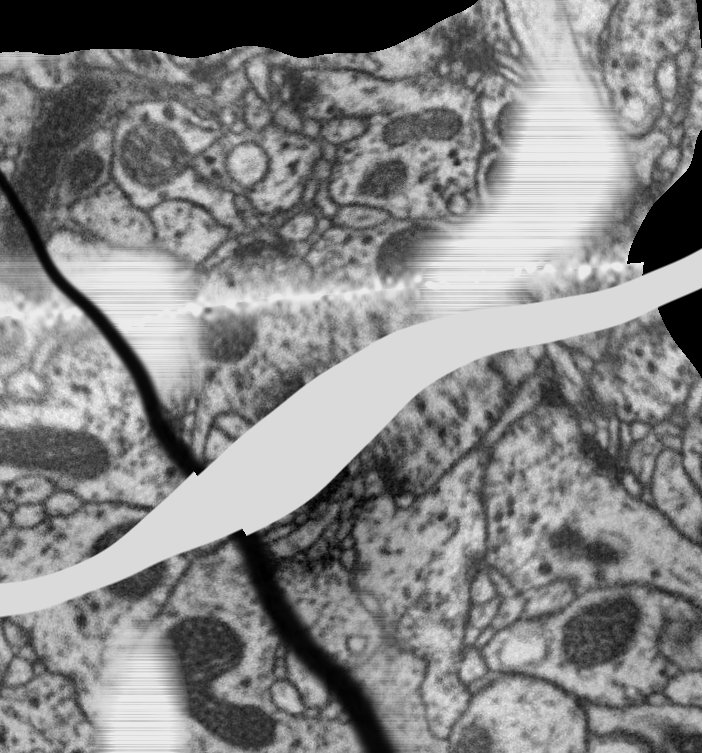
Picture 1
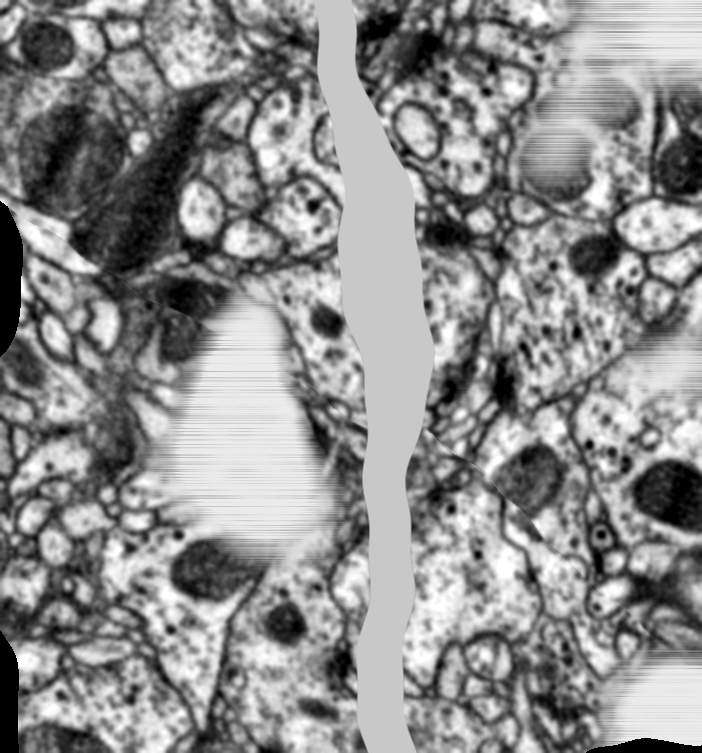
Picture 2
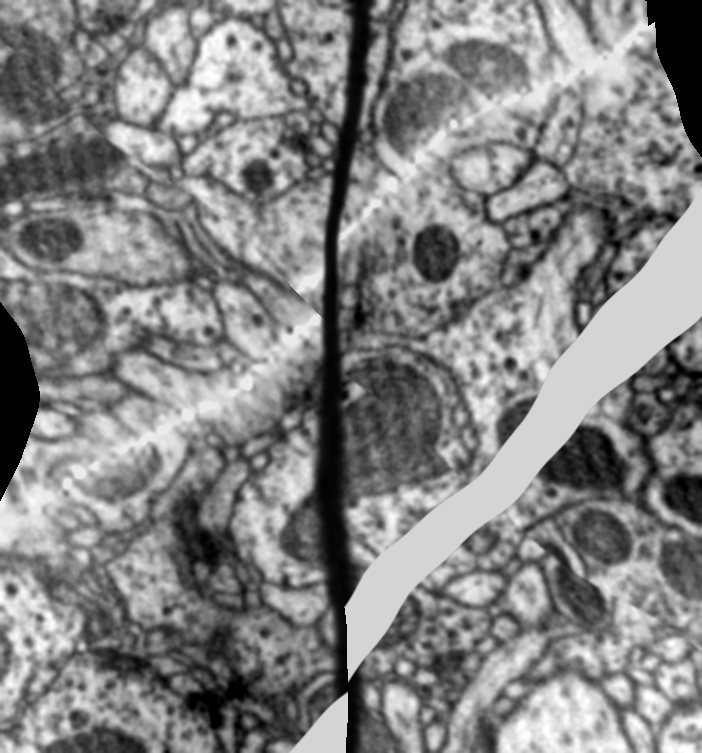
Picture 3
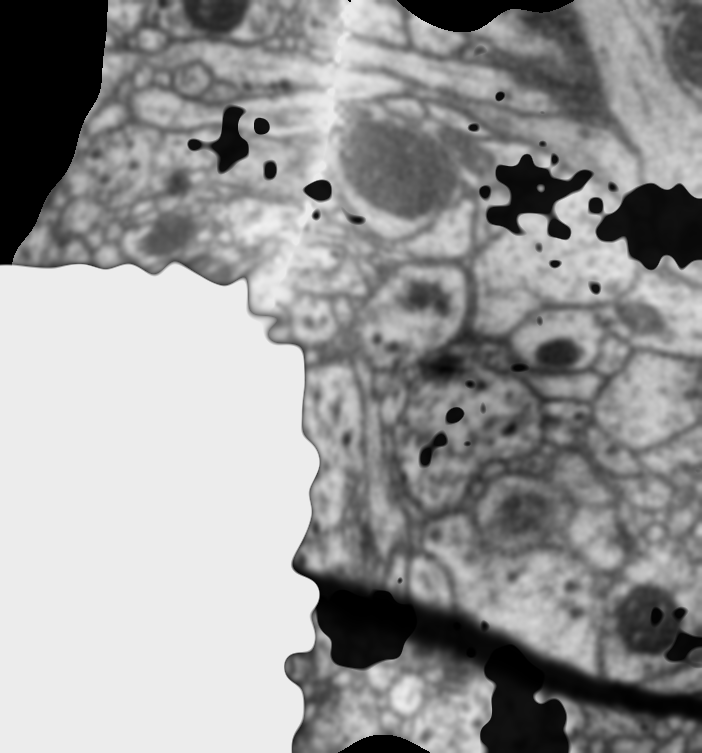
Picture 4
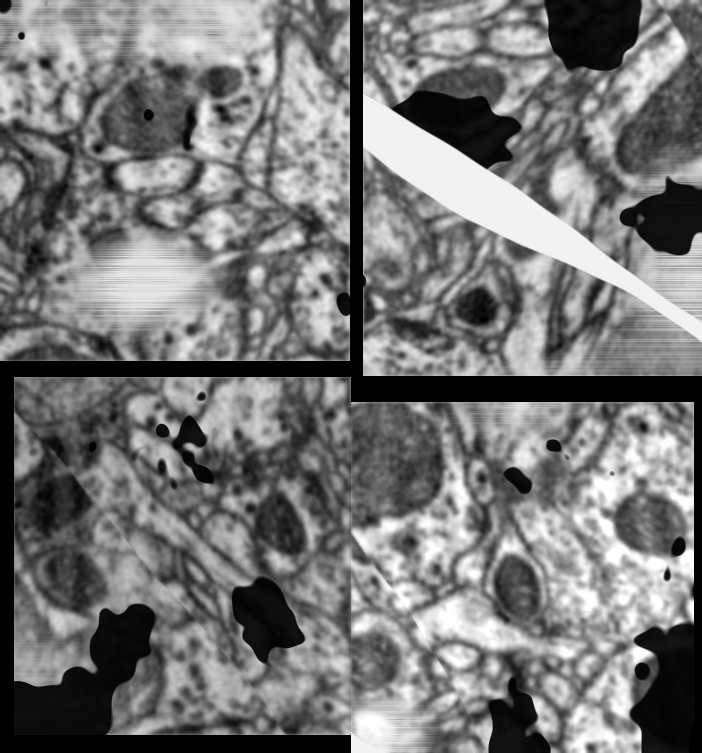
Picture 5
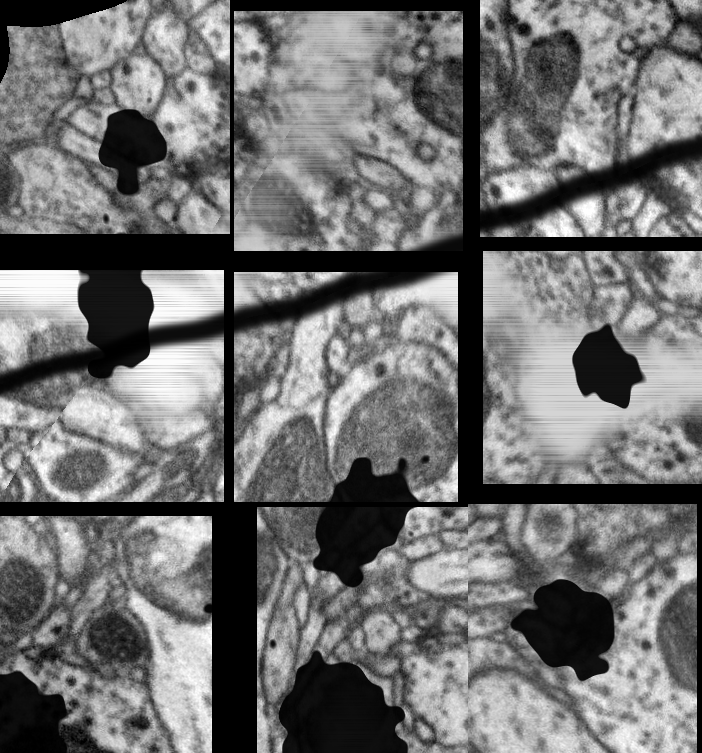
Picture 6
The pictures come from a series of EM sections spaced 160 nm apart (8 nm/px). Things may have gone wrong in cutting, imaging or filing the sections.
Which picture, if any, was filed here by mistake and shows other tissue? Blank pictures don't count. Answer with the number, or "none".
4

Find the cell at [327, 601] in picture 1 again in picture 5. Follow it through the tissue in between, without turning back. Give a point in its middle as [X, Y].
[671, 114]

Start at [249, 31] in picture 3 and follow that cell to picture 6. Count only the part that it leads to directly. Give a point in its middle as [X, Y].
[199, 114]

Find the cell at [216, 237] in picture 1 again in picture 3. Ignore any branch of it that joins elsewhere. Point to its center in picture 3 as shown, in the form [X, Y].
[258, 159]

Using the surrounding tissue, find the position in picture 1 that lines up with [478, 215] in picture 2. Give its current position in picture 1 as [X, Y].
[285, 233]

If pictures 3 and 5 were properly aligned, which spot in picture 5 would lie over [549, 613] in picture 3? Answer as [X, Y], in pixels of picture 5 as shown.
[493, 622]

